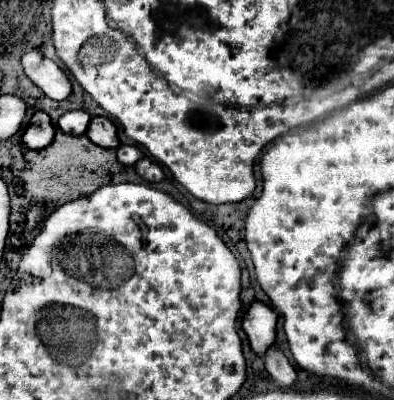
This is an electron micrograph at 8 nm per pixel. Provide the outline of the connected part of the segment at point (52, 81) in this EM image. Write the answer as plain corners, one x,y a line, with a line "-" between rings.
31,50
23,54
21,66
25,76
41,88
49,98
53,100
65,100
71,94
71,82
65,76
65,72
49,58
45,58
41,52

